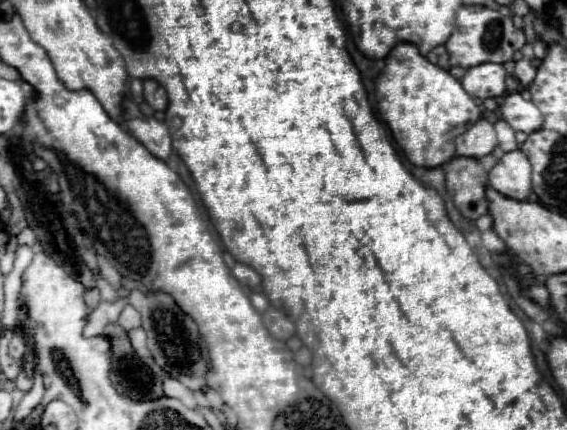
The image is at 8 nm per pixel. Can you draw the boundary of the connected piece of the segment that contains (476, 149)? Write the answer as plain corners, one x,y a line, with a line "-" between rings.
479,118
465,130
465,134
459,134
455,138
457,144
457,156
469,156
469,158
481,158
493,152
497,146
497,136
493,130
493,124
485,118

